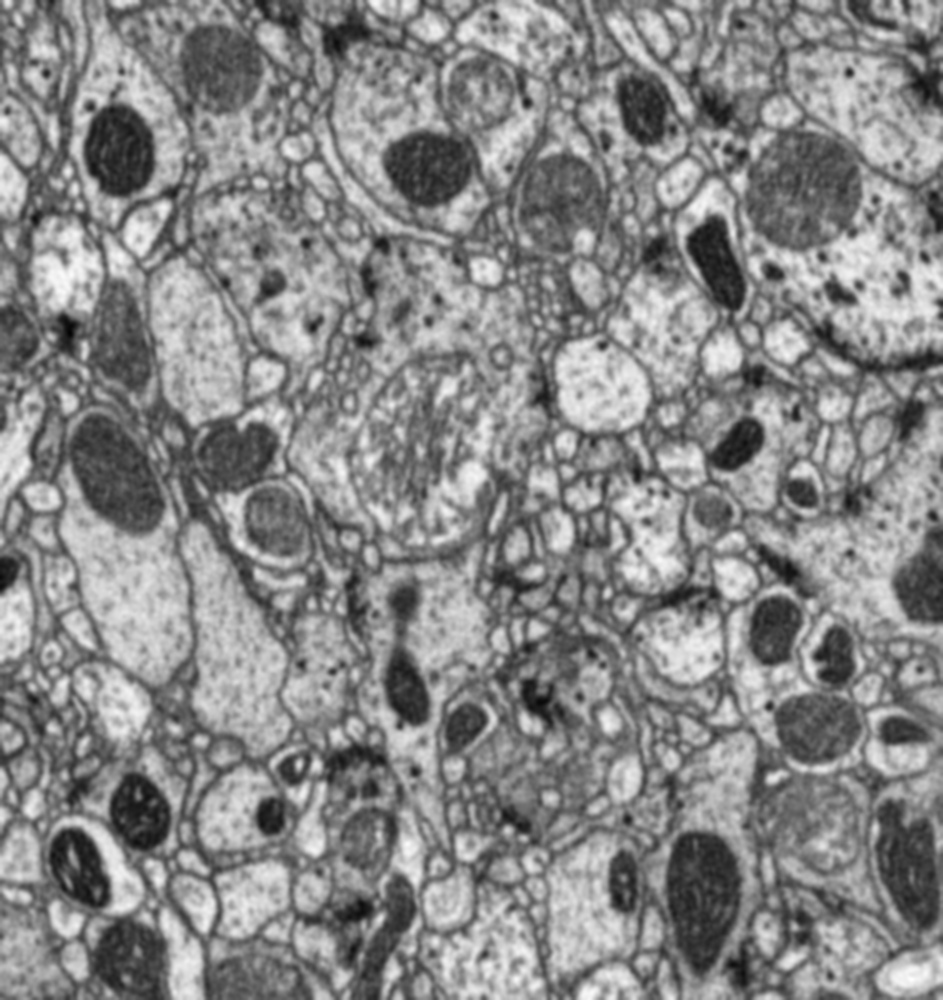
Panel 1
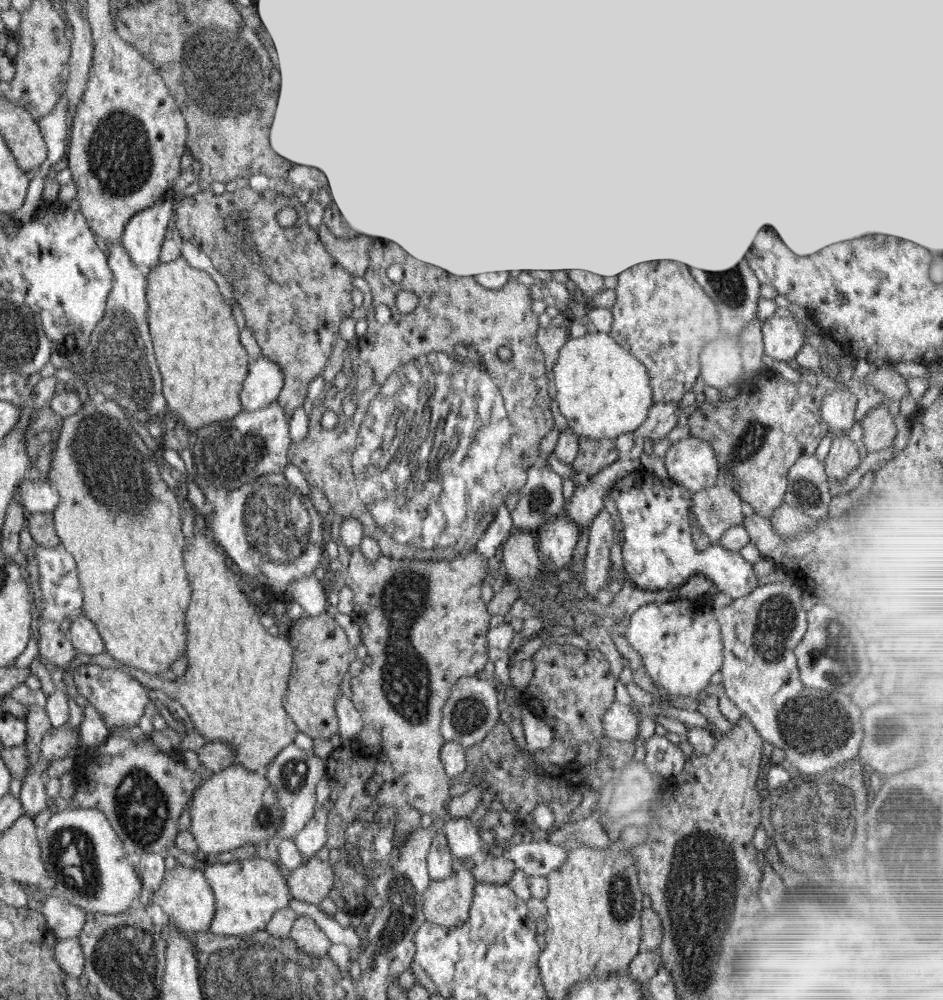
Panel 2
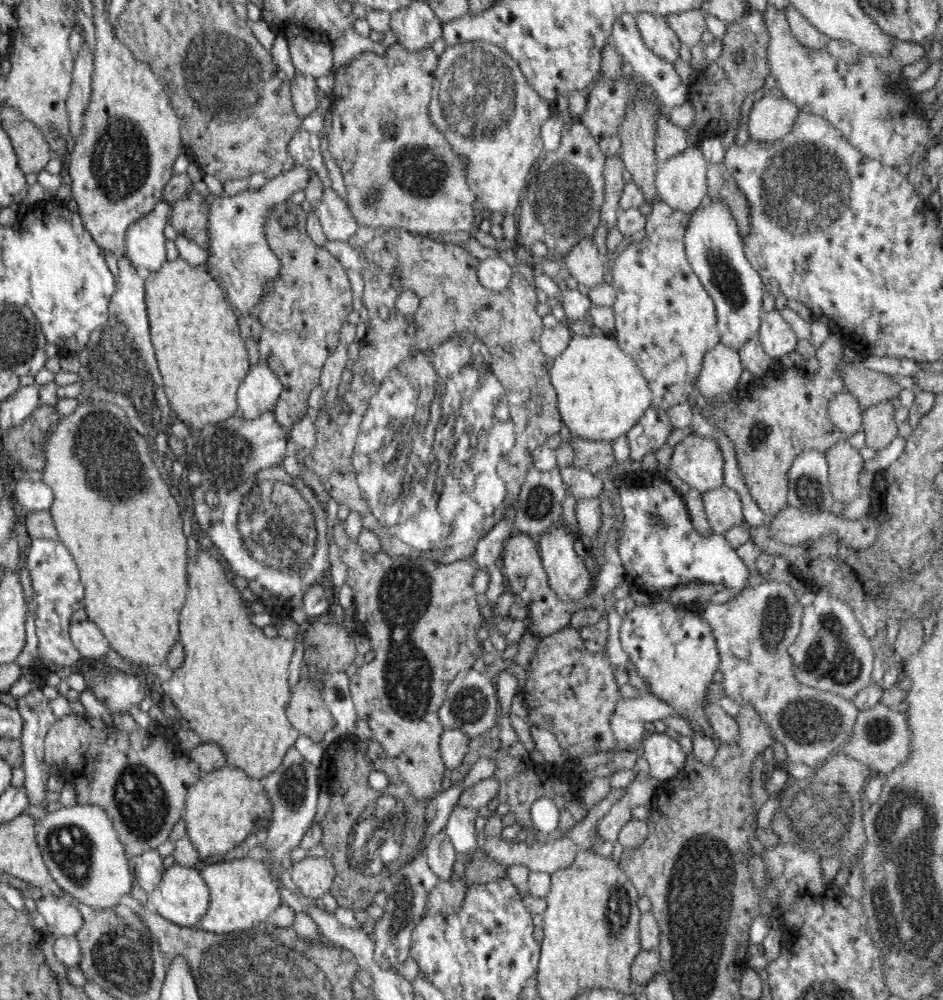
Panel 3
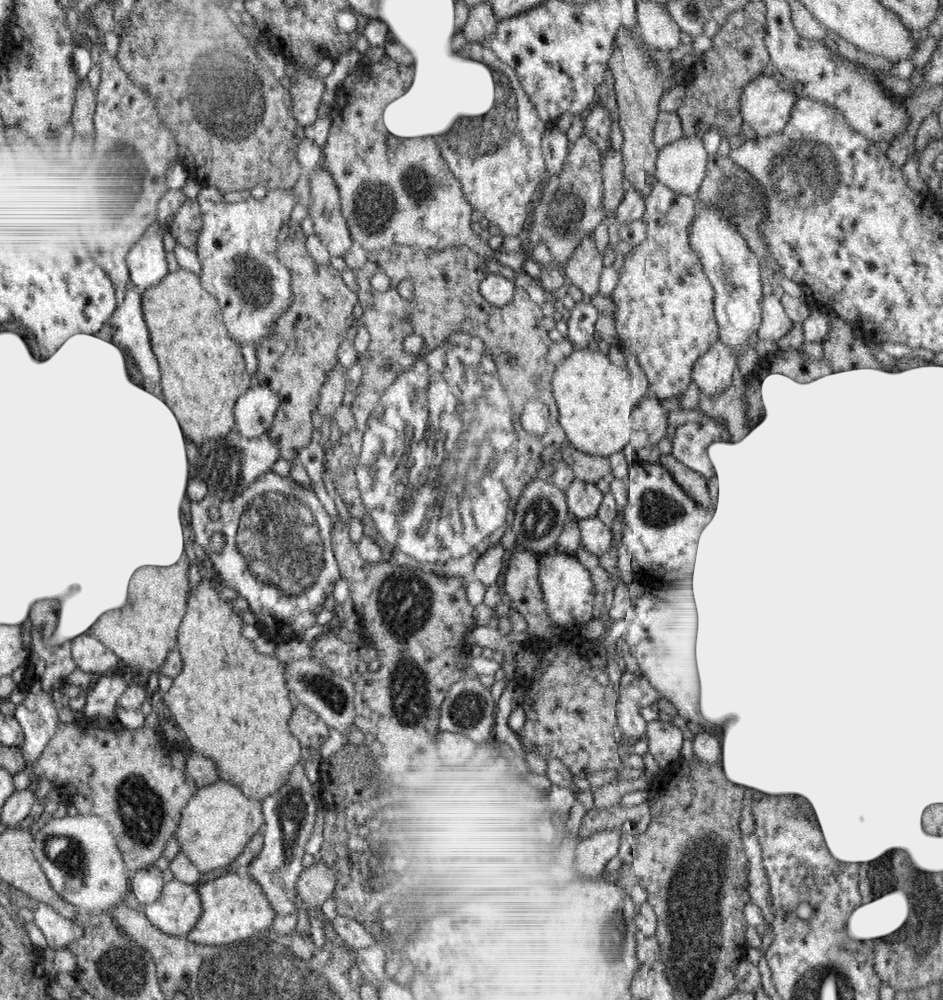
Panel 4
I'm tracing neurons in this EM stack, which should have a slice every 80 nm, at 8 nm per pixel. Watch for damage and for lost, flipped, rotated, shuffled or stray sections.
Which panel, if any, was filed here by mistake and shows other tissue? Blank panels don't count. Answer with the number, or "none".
none

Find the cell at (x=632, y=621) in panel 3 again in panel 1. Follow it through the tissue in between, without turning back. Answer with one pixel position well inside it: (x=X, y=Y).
(x=685, y=641)

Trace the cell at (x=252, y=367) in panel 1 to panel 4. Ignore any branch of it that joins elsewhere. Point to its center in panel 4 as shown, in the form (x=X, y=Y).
(x=255, y=411)

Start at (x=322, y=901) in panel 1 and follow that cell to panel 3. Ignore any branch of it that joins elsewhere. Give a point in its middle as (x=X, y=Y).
(x=314, y=876)

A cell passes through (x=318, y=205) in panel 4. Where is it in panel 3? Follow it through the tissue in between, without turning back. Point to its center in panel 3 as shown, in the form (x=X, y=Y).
(x=338, y=223)

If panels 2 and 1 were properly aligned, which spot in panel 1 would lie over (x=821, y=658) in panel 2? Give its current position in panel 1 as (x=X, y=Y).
(x=821, y=658)

